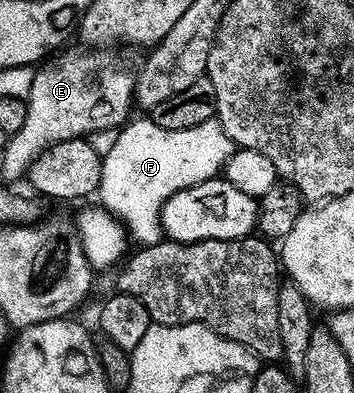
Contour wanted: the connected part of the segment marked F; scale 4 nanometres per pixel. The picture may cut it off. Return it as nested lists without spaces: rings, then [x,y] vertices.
[[[216,117],[187,130],[165,130],[150,118],[135,118],[118,131],[114,146],[102,157],[97,196],[102,200],[102,207],[124,224],[136,245],[157,244],[165,236],[161,209],[167,199],[183,189],[216,177],[234,151],[235,145]]]

